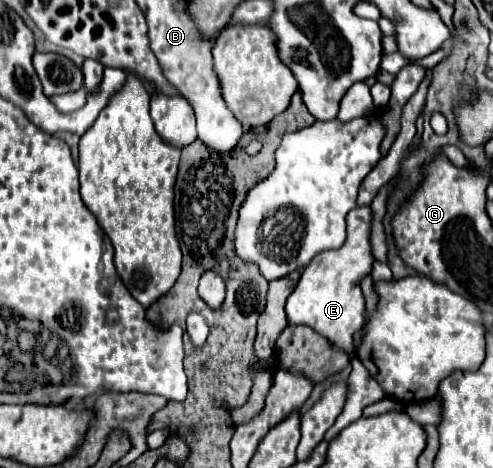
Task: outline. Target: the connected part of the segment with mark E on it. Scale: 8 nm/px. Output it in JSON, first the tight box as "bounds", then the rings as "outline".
{"bounds":[286,206,374,356],"outline":[[[370,206],[354,208],[348,218],[348,238],[344,246],[336,250],[324,250],[312,258],[312,262],[304,268],[296,290],[290,294],[286,302],[288,324],[306,324],[316,332],[326,336],[334,346],[342,348],[352,356],[352,336],[364,326],[364,296],[360,290],[360,282],[364,276],[372,272],[374,256],[370,246],[370,230],[372,230],[372,210]]]}

